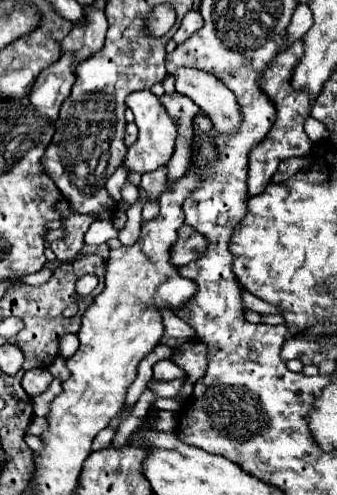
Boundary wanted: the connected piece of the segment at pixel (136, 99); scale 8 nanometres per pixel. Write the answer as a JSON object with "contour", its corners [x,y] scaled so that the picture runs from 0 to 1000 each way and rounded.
{"contour":[[[401,184],[371,200],[371,212],[395,224],[401,232],[401,248],[412,257],[412,281],[383,297],[377,317],[371,317],[371,333],[389,345],[407,349],[436,349],[436,345],[460,345],[478,333],[496,333],[496,325],[507,321],[513,305],[519,305],[519,277],[525,277],[525,253],[519,244],[501,236],[501,228],[490,224],[490,216],[472,208],[466,192],[454,192],[448,184]]]}

